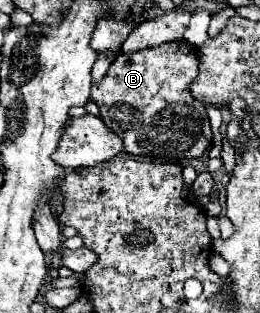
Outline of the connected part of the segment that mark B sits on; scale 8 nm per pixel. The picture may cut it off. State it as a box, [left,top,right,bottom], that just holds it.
[92,41,212,163]

